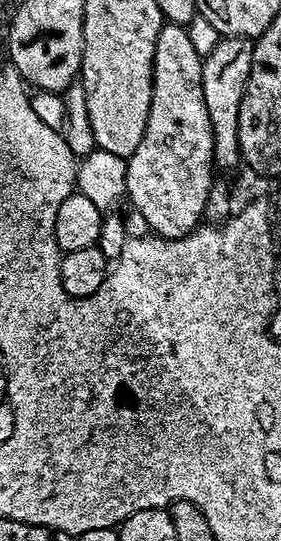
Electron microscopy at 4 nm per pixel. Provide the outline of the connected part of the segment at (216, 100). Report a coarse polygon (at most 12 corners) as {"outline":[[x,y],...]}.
{"outline":[[250,39],[206,52],[201,89],[216,168],[240,166],[237,117]]}

